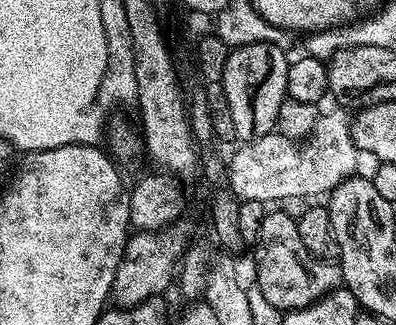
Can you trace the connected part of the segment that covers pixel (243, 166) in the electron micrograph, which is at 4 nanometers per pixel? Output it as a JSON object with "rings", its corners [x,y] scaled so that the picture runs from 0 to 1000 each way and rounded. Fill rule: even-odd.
{"rings":[[[818,342],[763,437],[692,406],[611,440],[573,505],[586,594],[604,618],[659,618],[667,628],[725,609],[828,600],[904,526],[902,492],[912,480],[889,431],[886,375],[881,345]]]}

